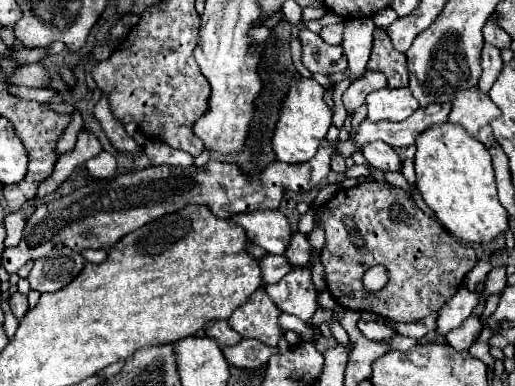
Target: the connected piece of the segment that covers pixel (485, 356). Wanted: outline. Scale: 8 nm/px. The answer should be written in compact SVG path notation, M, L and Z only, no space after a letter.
M484 327L479 340L469 348L469 354L483 360L489 368L493 368L493 358L489 354L489 339L494 335L494 332L489 327Z

